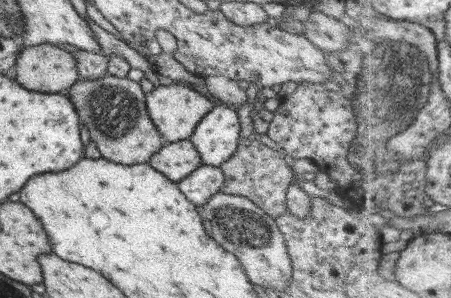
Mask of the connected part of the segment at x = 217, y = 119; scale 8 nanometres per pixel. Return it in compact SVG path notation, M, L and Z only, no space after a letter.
M224 104L213 106L194 127L189 136L202 165L219 167L238 145L240 125L236 108Z

